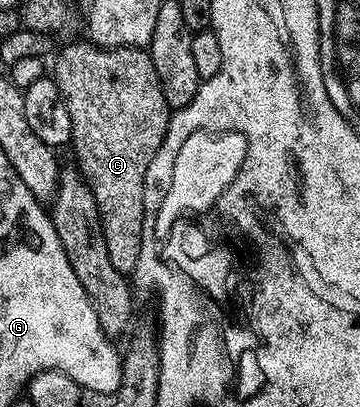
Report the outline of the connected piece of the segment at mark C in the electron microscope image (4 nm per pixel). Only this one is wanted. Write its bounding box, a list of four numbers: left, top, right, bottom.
[51,41,171,277]

